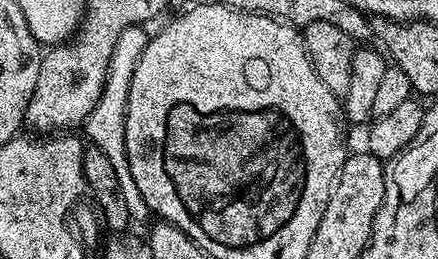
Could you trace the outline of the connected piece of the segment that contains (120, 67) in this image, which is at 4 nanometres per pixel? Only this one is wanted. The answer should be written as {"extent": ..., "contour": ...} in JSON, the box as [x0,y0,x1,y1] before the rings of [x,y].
{"extent":[85,26,149,223],"contour":[[[130,26],[121,32],[117,45],[113,47],[113,56],[109,60],[109,72],[105,76],[105,88],[101,92],[101,100],[97,100],[97,108],[89,112],[85,123],[85,138],[90,145],[99,146],[117,171],[117,181],[121,183],[121,192],[125,192],[125,204],[129,204],[129,212],[136,223],[149,218],[149,211],[141,191],[137,189],[137,180],[133,180],[133,172],[129,168],[129,156],[125,144],[125,116],[129,104],[129,88],[133,84],[133,72],[137,72],[137,64],[141,60],[141,52],[145,52],[149,41],[143,26]]]}

